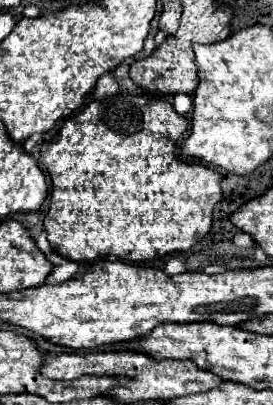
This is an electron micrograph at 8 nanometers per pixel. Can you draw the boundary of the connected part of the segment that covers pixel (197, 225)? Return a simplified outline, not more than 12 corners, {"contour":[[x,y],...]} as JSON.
{"contour":[[94,100],[44,142],[48,242],[146,262],[198,244],[222,174],[170,102]]}

